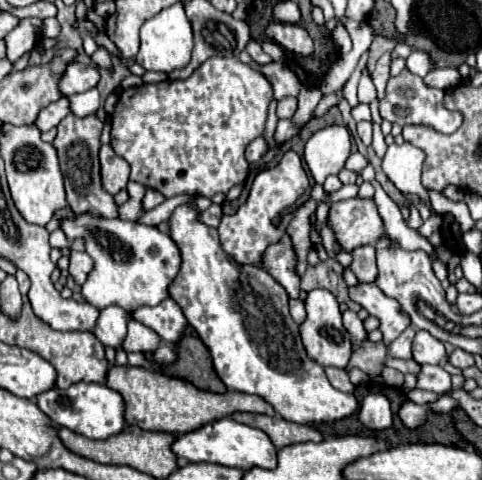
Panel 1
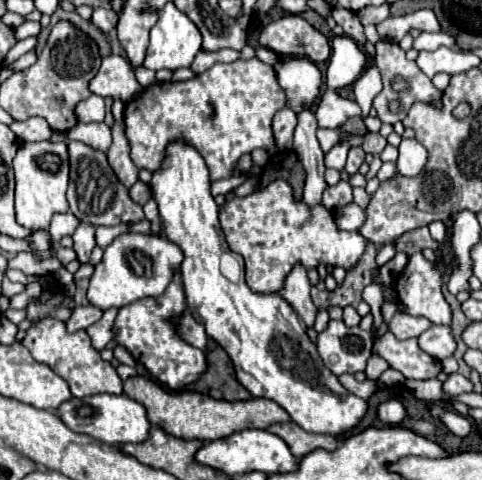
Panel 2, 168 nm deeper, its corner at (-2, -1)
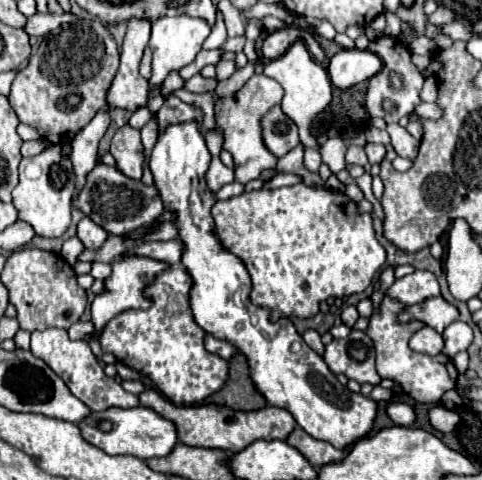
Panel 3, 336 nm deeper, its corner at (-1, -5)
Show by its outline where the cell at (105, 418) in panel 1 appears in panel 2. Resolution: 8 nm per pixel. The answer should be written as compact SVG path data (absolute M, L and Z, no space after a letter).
M94 394L84 398L70 398L60 404L56 410L60 420L74 432L88 434L94 440L100 440L104 444L120 446L126 442L142 442L148 438L150 422L146 418L146 410L136 400L128 398L126 394Z

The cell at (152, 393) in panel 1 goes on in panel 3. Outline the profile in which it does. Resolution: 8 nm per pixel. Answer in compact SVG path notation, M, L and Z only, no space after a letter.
M145 390L139 394L141 406L159 412L163 418L171 420L179 428L179 440L187 446L201 446L201 448L219 448L231 454L245 450L255 440L287 440L287 436L295 430L297 422L285 408L267 406L255 412L239 412L227 406L217 404L203 404L203 406L177 406L169 402L157 390Z

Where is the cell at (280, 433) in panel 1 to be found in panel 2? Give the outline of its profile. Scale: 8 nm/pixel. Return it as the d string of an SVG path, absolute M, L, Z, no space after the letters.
M292 420L270 424L266 430L276 434L276 436L280 436L288 444L290 452L296 458L302 458L304 454L312 452L314 448L324 448L324 450L334 450L336 448L336 438L334 436L306 432L296 422L292 422Z

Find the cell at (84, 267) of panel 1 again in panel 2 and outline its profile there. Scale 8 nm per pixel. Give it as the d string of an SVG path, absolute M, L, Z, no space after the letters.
M82 222L82 224L76 228L76 232L72 234L72 240L74 240L74 252L76 252L76 256L78 256L78 262L80 262L80 264L86 264L86 262L90 260L92 248L96 246L94 226Z

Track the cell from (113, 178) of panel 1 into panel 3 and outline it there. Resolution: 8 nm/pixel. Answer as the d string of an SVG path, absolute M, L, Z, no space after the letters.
M129 124L119 128L111 142L111 154L117 160L117 168L125 176L131 176L133 180L141 178L145 166L145 154L139 130L131 128Z

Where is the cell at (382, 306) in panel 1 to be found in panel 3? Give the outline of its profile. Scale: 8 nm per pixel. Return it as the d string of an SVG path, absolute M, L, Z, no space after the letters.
M425 326L411 338L411 348L415 352L423 352L429 356L437 356L443 350L443 336L437 334L433 328Z

